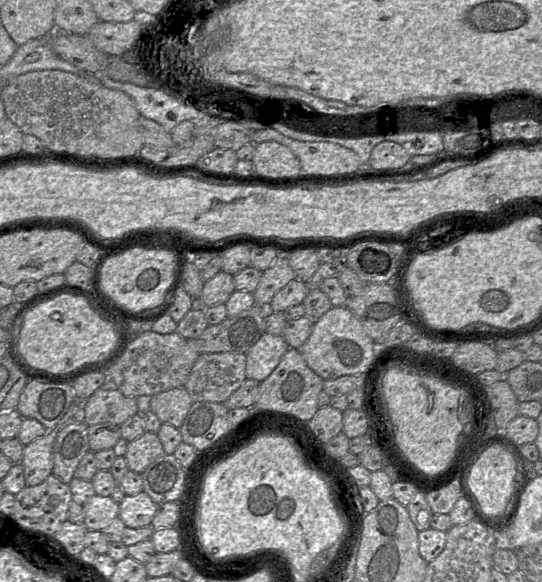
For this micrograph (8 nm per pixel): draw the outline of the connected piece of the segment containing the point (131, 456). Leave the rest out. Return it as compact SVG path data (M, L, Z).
M145 431L141 436L128 442L125 454L129 470L142 474L157 458L164 454L157 433Z

